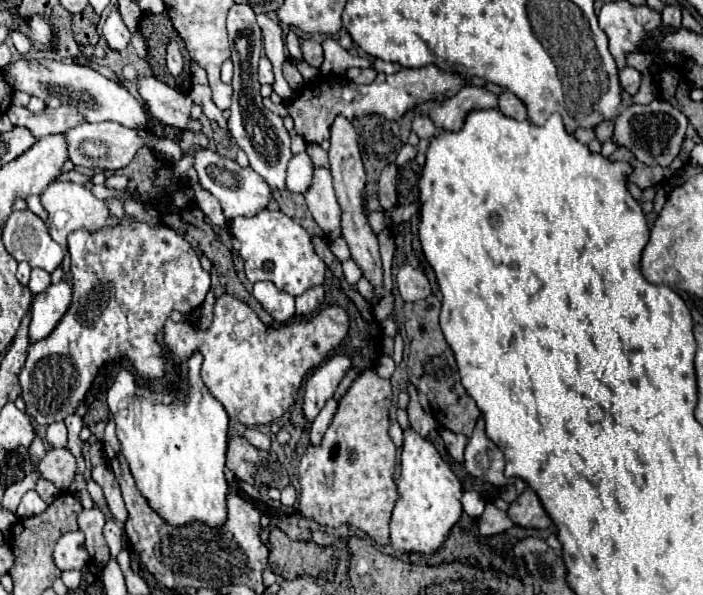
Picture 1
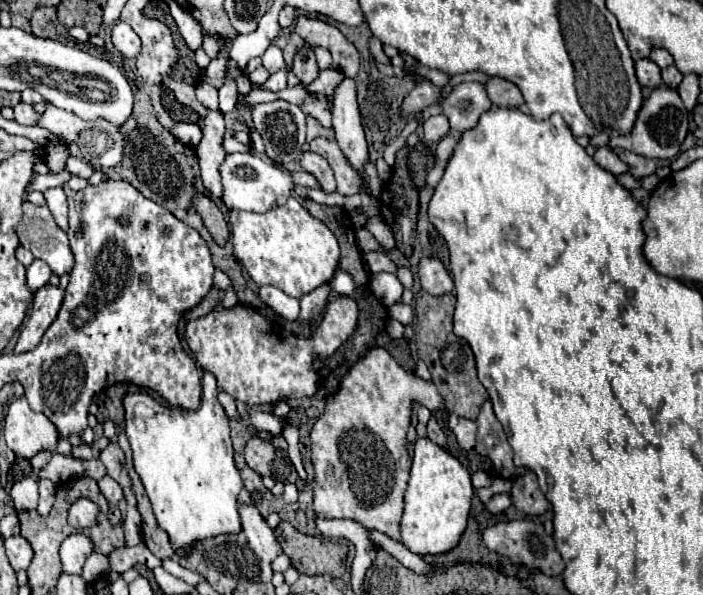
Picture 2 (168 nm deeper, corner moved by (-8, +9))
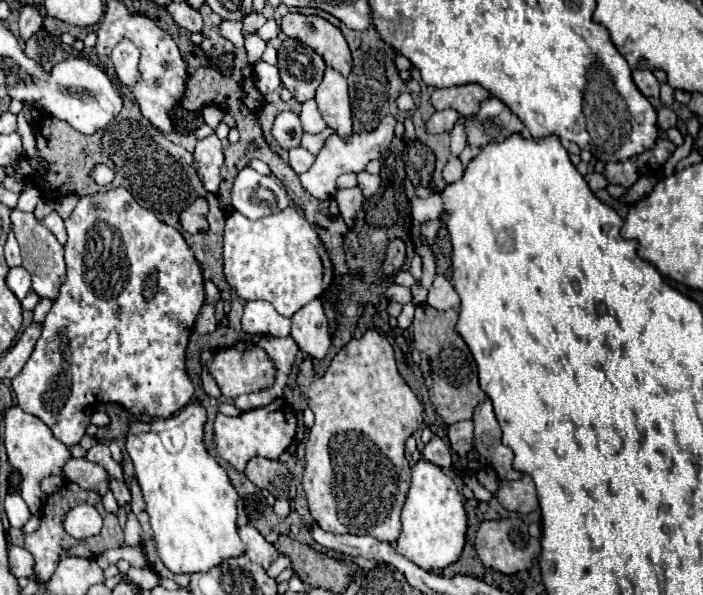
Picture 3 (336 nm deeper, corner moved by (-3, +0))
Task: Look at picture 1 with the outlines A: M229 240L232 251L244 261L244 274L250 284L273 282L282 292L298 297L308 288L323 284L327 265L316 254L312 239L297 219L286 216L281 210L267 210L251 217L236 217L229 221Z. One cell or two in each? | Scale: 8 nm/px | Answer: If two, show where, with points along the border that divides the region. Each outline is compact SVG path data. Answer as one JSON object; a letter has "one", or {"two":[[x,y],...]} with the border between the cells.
{"A":"one"}

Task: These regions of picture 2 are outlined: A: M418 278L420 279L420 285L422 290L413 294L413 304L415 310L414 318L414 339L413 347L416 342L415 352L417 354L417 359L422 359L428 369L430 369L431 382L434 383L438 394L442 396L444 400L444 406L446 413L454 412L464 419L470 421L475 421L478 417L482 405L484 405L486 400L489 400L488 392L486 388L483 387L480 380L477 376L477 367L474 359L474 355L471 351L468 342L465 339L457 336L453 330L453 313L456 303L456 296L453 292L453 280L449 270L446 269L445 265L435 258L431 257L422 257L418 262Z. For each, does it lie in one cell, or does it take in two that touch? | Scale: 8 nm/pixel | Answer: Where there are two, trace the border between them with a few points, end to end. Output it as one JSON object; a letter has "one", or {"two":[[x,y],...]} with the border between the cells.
{"A":{"two":[[422,290],[431,294],[452,292]]}}

